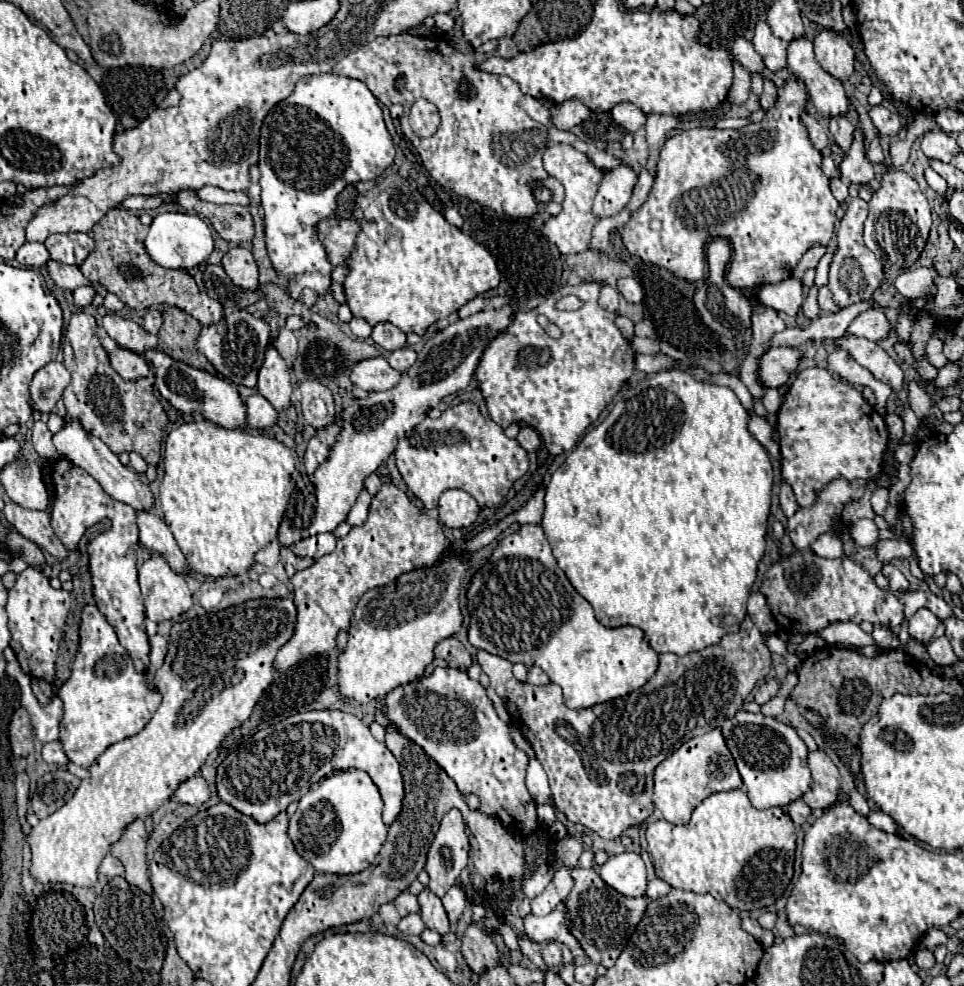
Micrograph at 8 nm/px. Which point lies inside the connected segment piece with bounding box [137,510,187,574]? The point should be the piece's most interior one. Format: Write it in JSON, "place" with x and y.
{"place":[154,536]}

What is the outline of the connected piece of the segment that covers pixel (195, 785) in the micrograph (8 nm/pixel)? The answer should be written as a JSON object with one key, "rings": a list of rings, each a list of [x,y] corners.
{"rings":[[[193,776],[193,778],[181,782],[181,784],[175,788],[171,800],[181,802],[181,804],[201,806],[203,802],[209,800],[209,786],[207,786],[207,782],[205,782],[201,776]]]}

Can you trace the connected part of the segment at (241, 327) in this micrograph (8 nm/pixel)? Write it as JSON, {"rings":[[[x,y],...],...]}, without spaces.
{"rings":[[[233,310],[233,312],[227,312],[217,324],[205,326],[201,330],[201,336],[197,338],[197,348],[225,380],[255,388],[257,368],[261,368],[263,364],[269,338],[271,338],[271,328],[265,320],[255,318],[247,310]]]}

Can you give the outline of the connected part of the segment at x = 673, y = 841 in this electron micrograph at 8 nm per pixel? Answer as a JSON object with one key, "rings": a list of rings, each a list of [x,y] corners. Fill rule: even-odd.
{"rings":[[[745,790],[711,794],[693,810],[693,818],[685,826],[673,826],[665,820],[649,822],[646,839],[657,878],[669,882],[679,890],[711,894],[713,898],[729,904],[735,910],[759,910],[775,904],[775,900],[783,896],[793,878],[797,834],[789,814],[783,808],[753,808]]]}

